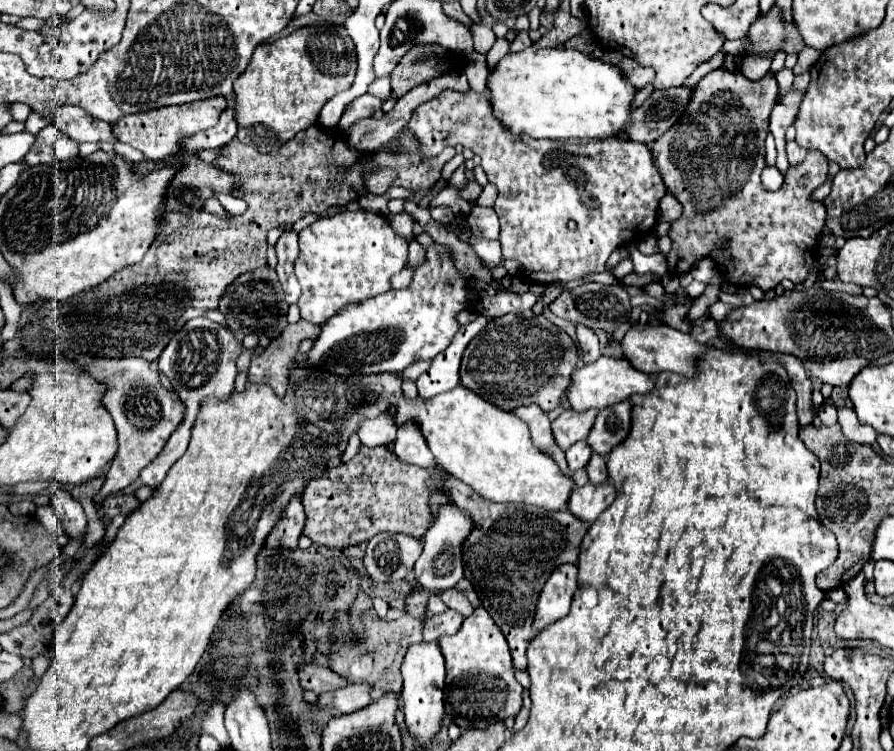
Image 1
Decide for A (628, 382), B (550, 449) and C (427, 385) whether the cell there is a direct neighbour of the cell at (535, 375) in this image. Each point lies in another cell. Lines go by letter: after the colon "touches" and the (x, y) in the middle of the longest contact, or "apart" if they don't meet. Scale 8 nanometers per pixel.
A: touches (569, 384)
B: touches (531, 404)
C: touches (465, 348)

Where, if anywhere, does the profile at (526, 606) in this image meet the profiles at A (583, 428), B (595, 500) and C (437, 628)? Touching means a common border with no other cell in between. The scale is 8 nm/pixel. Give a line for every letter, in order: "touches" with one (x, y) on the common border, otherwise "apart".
A: apart
B: touches (577, 516)
C: apart

